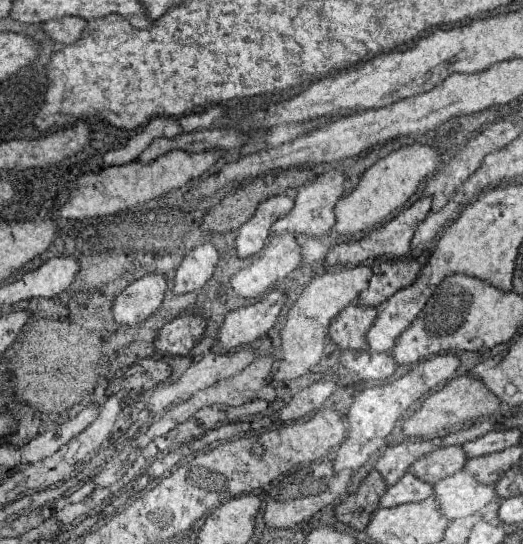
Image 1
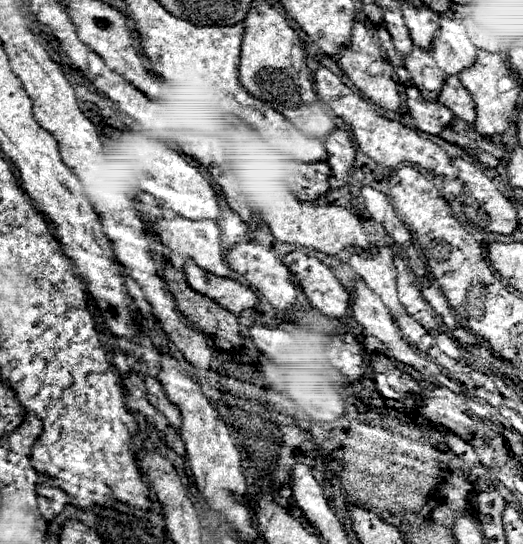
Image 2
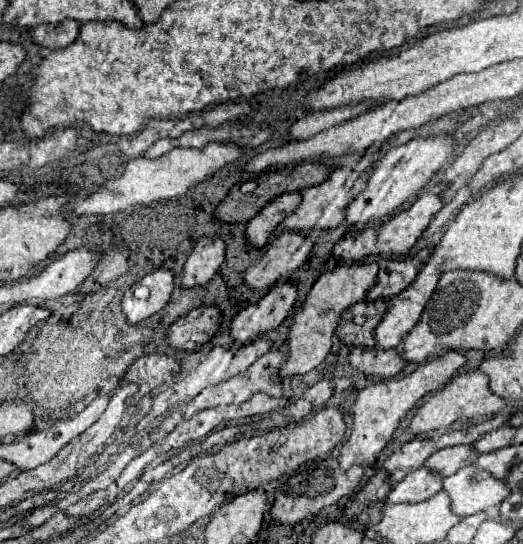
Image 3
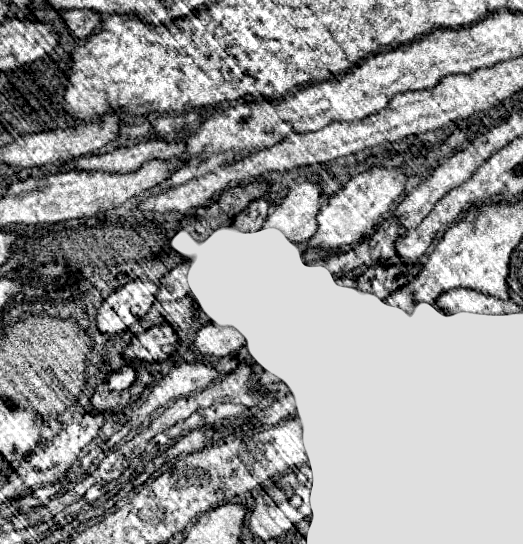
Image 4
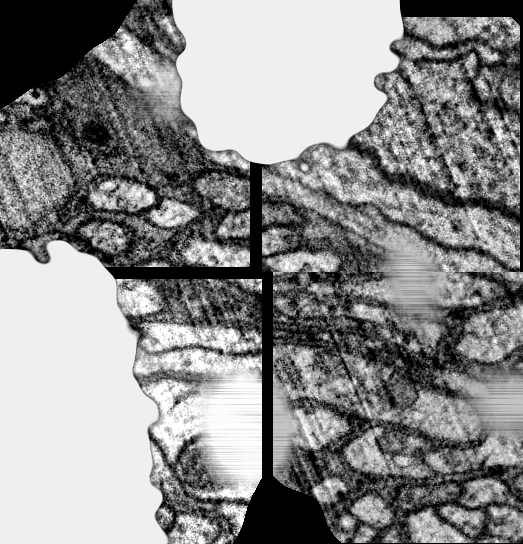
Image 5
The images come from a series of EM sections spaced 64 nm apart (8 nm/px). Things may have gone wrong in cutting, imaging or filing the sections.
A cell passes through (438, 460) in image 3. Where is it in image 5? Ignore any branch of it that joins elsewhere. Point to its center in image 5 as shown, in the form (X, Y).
(503, 521)

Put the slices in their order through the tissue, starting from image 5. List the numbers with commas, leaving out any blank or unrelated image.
5, 4, 2, 1, 3

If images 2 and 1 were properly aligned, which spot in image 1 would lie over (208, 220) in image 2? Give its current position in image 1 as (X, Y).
(322, 228)

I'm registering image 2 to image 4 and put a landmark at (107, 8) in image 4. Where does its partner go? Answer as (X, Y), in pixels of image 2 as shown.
(27, 469)

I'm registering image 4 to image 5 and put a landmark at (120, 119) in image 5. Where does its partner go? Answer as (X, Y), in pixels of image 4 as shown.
(66, 253)

